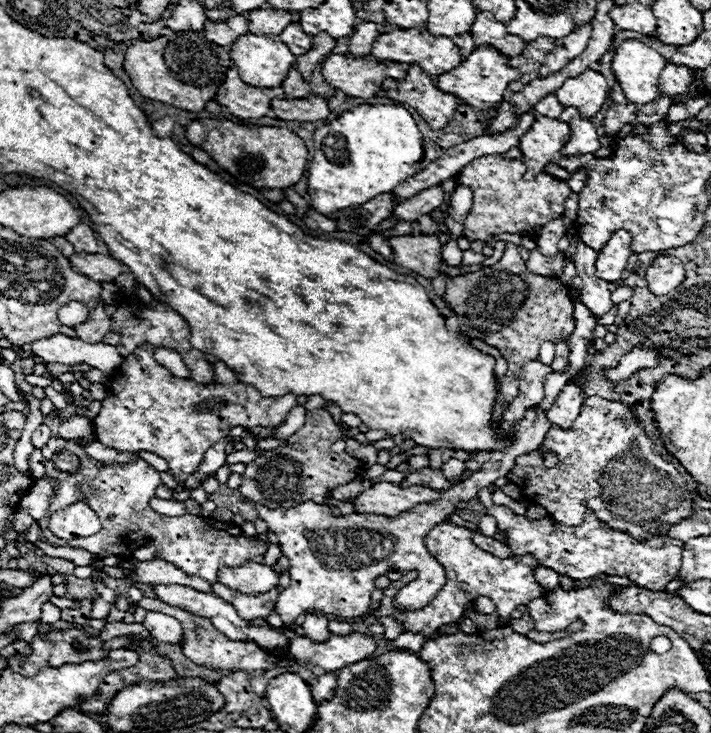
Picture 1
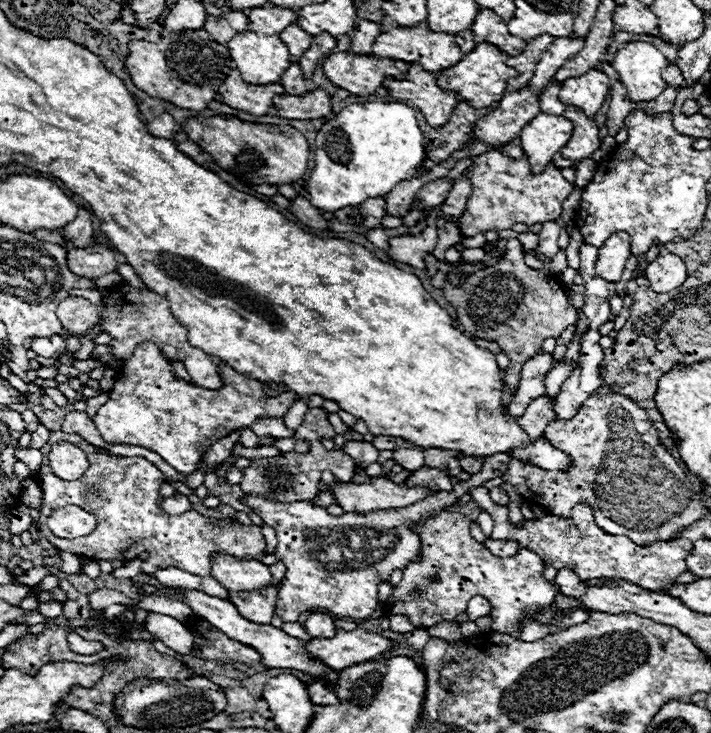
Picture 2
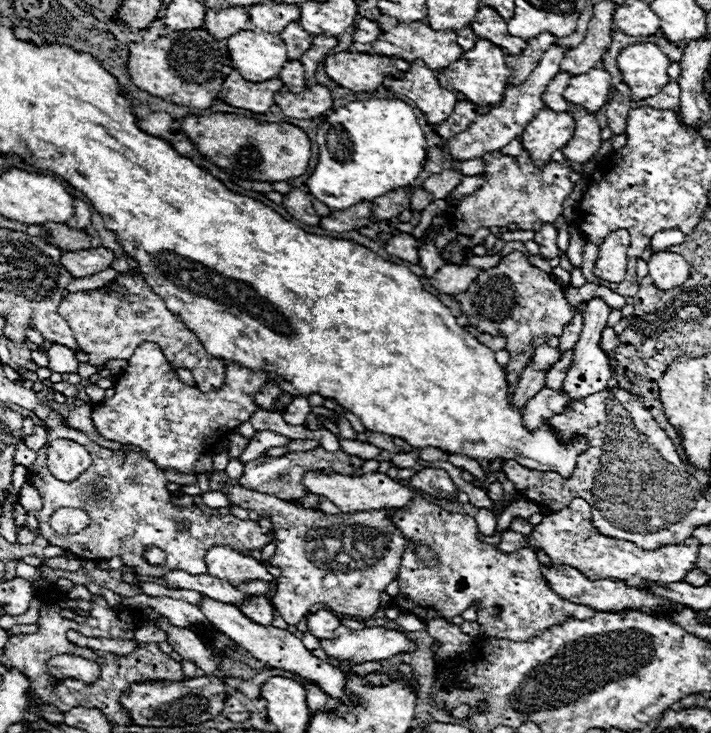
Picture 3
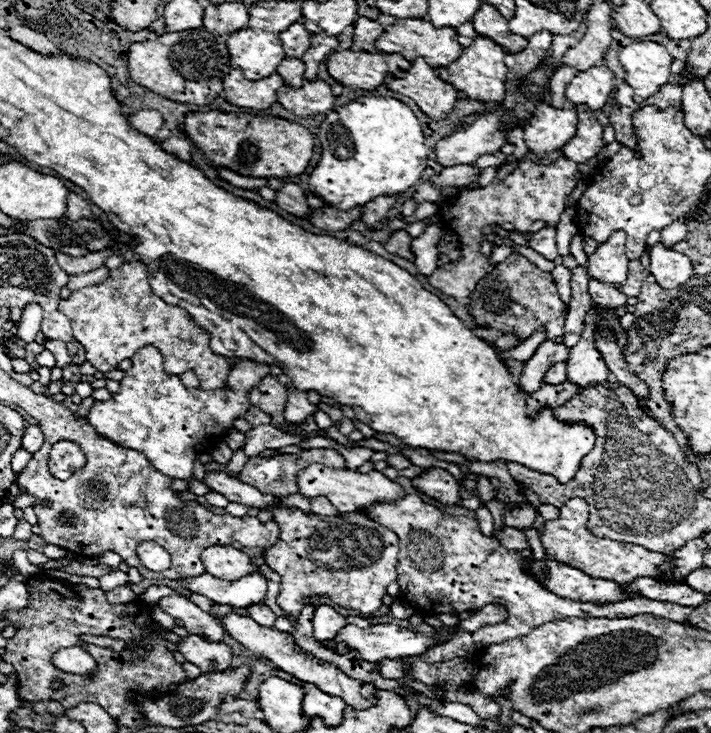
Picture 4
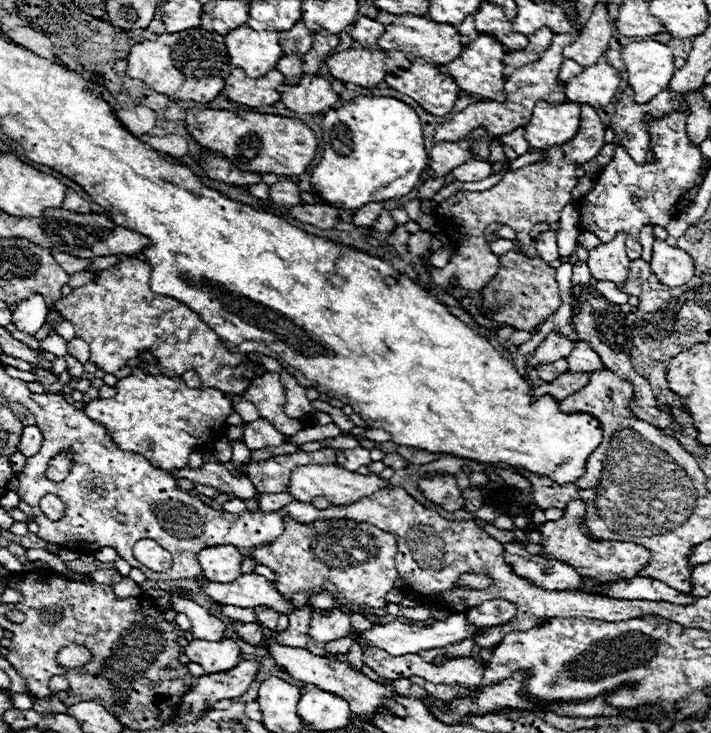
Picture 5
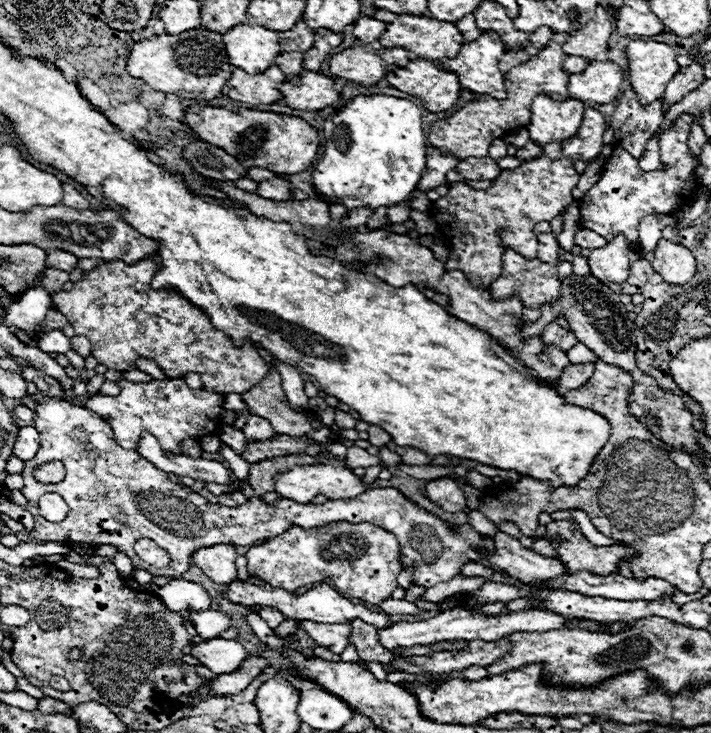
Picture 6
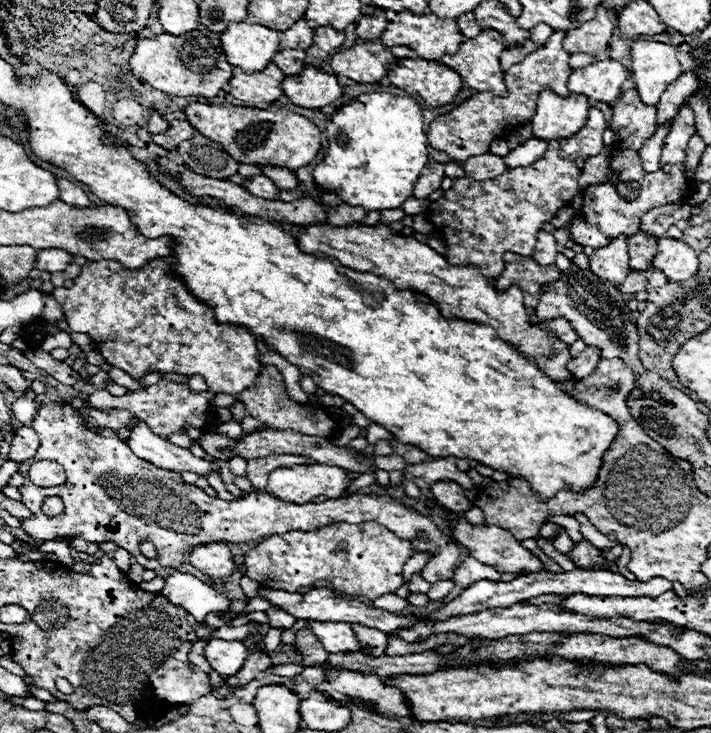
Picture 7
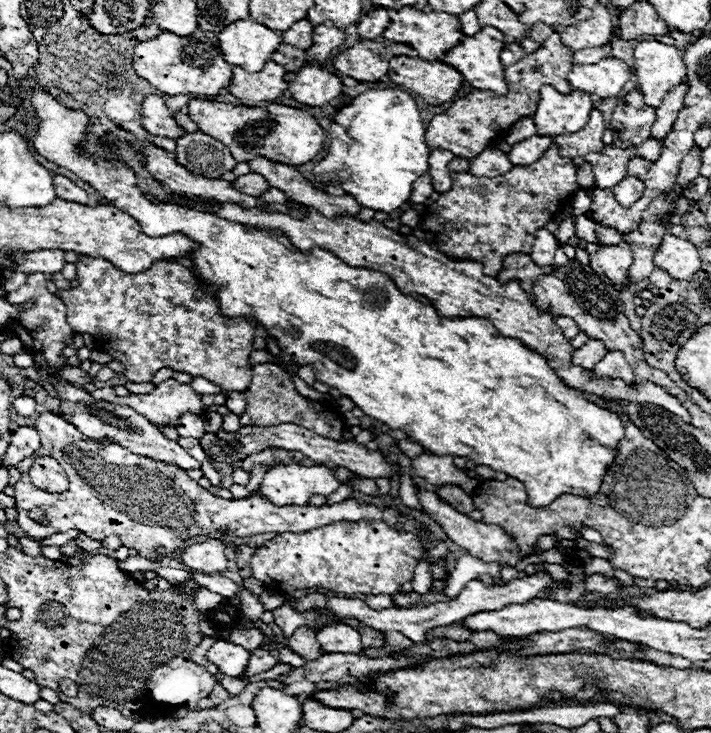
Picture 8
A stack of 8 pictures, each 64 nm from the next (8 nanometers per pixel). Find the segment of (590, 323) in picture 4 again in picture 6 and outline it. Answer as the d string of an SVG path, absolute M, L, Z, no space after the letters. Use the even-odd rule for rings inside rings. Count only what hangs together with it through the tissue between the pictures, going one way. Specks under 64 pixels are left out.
M578 342L574 348L568 350L568 358L572 364L586 364L586 362L596 362L596 354L592 350L588 350L582 342Z

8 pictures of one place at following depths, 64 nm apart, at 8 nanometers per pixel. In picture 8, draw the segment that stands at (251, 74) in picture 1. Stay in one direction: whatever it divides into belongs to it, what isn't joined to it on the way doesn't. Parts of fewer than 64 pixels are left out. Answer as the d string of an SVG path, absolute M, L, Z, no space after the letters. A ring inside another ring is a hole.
M236 20L218 32L218 46L224 60L242 66L246 72L260 72L280 42L282 38L278 32L272 32L254 20Z

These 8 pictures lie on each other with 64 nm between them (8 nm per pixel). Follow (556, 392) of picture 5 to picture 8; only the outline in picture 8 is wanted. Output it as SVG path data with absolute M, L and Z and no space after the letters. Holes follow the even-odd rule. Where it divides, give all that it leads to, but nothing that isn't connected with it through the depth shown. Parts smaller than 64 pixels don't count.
M592 338L592 340L588 340L580 350L574 352L572 362L574 362L574 364L580 364L582 368L594 368L594 364L600 362L606 352L608 352L608 350L606 350L606 344L604 344L602 340L594 340L594 338Z

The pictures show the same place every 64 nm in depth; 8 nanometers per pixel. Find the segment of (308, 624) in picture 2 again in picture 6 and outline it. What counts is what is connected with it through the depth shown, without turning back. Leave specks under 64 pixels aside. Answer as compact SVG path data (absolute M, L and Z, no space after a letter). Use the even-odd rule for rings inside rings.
M302 620L298 624L314 642L326 646L332 654L342 654L350 644L350 624L322 624L312 620Z

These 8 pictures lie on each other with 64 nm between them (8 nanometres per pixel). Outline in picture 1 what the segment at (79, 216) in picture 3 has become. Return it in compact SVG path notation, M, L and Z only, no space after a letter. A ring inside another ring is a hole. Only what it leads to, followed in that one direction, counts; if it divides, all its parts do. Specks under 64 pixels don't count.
M82 216L82 220L64 238L72 242L76 252L100 252L100 240L86 216Z

